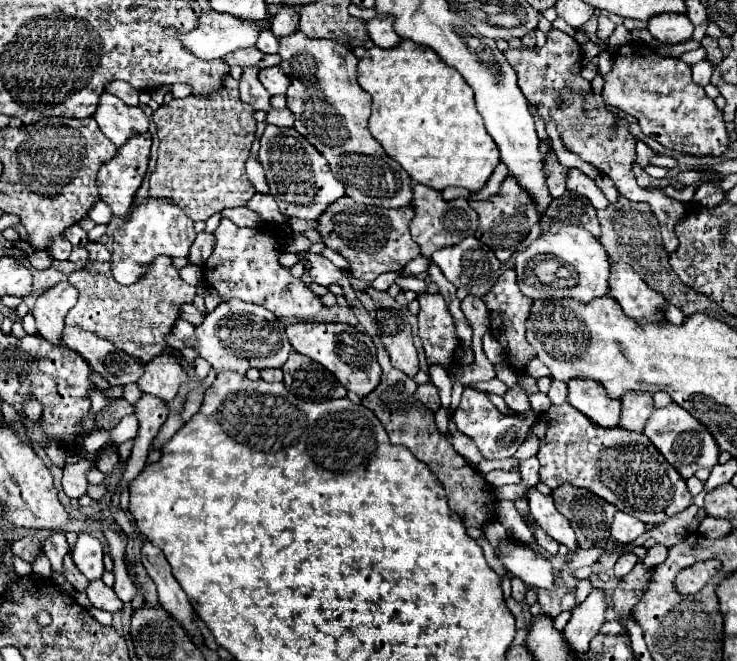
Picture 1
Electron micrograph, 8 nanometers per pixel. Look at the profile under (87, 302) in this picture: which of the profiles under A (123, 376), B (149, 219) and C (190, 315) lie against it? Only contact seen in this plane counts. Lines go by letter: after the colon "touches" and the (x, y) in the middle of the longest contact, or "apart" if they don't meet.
A: touches (108, 341)
B: touches (138, 278)
C: touches (182, 304)

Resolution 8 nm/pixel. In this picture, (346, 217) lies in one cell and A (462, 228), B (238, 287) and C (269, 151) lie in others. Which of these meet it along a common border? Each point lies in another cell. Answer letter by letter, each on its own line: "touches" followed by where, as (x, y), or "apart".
A: touches (410, 232)
B: apart
C: touches (329, 205)

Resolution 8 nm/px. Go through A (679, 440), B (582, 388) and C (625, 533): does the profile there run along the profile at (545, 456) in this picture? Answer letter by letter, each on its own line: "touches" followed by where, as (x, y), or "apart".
A: touches (663, 456)
B: touches (589, 417)
C: touches (634, 517)

